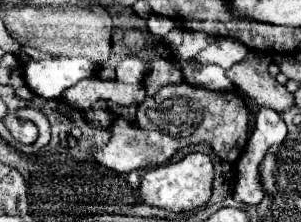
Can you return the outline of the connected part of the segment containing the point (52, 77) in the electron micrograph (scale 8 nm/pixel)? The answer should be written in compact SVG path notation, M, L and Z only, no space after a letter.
M45 54L39 60L25 62L25 84L43 98L59 98L67 88L79 80L95 78L99 66L87 58L55 58Z

